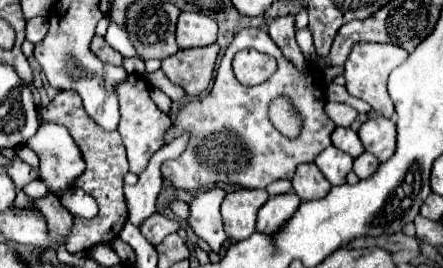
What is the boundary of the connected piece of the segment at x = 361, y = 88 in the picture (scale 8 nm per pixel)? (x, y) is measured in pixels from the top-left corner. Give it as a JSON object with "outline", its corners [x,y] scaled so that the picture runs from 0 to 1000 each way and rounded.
{"outline":[[[804,164],[786,209],[786,231],[777,239],[781,269],[777,269],[777,291],[781,291],[781,336],[831,381],[840,396],[844,418],[871,433],[871,440],[885,440],[889,433],[889,388],[876,358],[876,336],[871,336],[871,306],[876,306],[876,284],[880,269],[903,246],[912,224],[921,216],[921,194],[903,172],[885,172],[885,164]]]}

